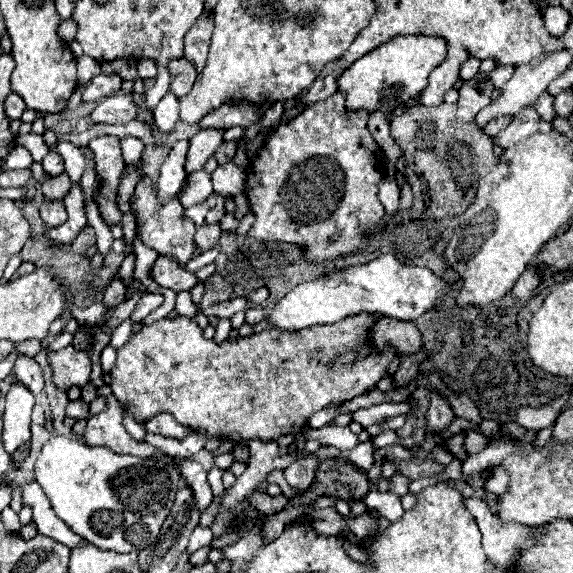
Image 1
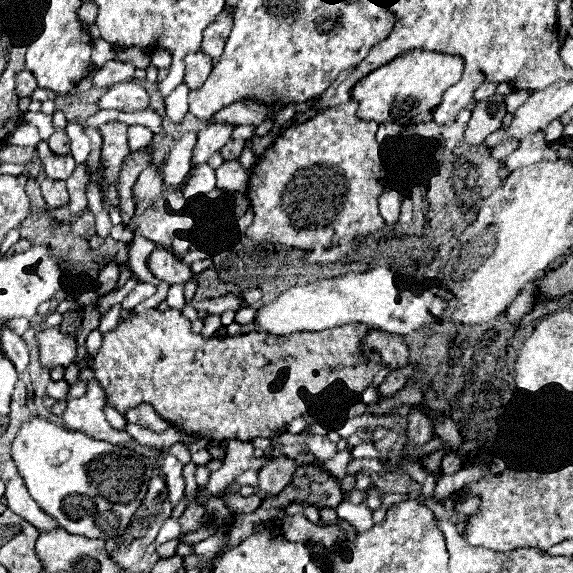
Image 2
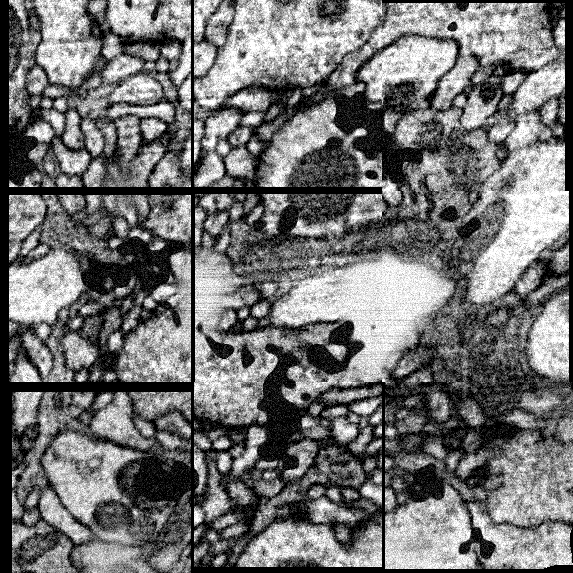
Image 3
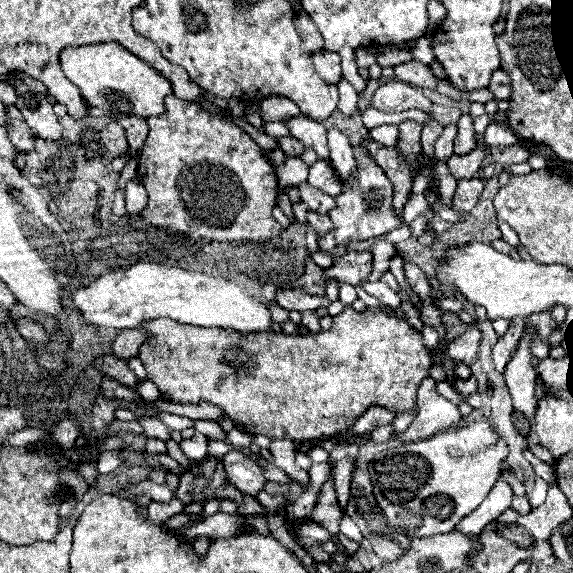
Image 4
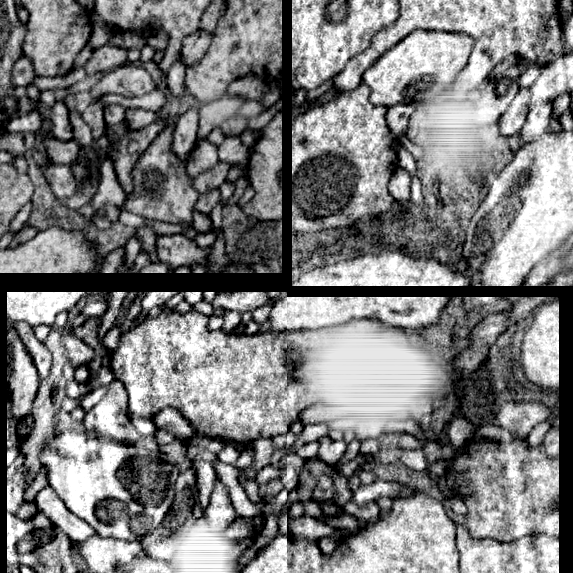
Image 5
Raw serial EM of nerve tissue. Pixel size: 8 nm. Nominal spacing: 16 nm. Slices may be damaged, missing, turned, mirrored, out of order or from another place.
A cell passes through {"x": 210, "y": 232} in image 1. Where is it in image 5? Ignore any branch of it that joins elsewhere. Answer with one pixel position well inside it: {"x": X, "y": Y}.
{"x": 205, "y": 203}

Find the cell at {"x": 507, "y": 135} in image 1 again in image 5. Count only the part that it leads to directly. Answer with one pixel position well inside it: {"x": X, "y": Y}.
{"x": 537, "y": 125}

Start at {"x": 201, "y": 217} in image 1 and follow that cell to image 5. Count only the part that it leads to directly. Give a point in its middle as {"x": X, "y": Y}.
{"x": 210, "y": 179}

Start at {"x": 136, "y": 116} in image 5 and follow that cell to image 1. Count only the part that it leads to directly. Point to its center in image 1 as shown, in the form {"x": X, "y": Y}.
{"x": 133, "y": 148}

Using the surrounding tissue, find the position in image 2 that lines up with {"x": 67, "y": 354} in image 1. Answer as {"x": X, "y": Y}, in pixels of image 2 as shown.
{"x": 55, "y": 335}

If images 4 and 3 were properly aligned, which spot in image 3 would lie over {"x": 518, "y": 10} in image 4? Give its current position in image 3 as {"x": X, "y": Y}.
{"x": 16, "y": 8}

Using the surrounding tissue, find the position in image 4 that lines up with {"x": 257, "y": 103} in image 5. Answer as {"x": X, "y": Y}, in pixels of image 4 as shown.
{"x": 266, "y": 123}

